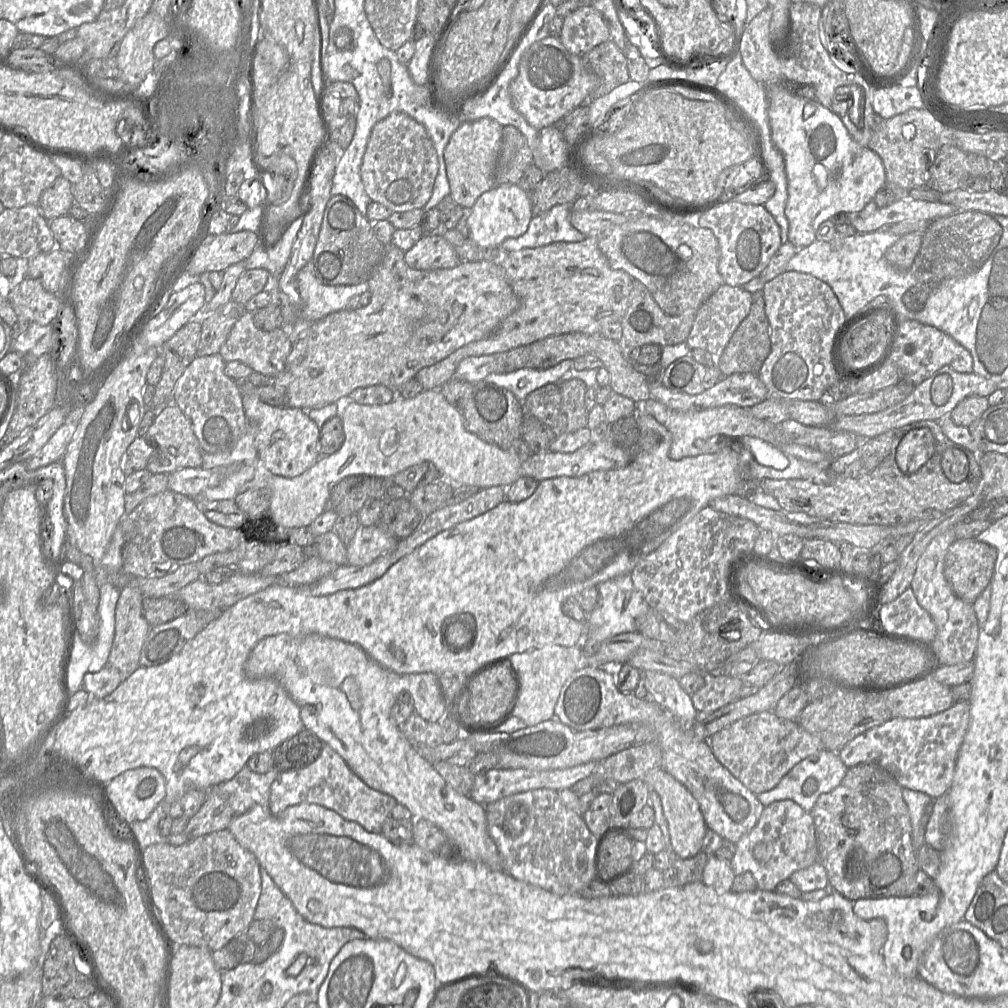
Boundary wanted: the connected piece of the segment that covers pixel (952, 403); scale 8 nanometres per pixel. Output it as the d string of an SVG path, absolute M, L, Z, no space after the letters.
M944 366L931 377L915 386L905 399L888 409L873 414L836 416L828 427L837 431L854 433L862 438L871 438L918 421L941 421L949 417L950 412L963 399L970 396L988 397L996 389L998 389L997 384L988 378L974 372L960 373L949 366Z

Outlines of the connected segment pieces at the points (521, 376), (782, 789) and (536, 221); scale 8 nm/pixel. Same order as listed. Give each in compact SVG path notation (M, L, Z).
M567 359L548 369L526 366L510 373L490 373L484 380L511 391L523 402L531 392L542 386L560 385L563 374L572 368L574 368L574 360Z
M822 749L797 763L773 789L756 796L764 807L788 799L794 801L807 813L811 813L818 797L836 788L845 777L847 770L838 753Z
M570 203L558 204L544 213L534 215L523 235L503 241L502 251L535 248L554 242L580 242L584 240L586 236L573 227L570 222L571 207Z

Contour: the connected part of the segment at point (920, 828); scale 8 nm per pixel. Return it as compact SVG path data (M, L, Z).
M902 789L902 796L908 807L912 826L913 846L917 850L925 845L925 826L928 821L928 816L925 816L925 812L933 799L925 793L909 789Z

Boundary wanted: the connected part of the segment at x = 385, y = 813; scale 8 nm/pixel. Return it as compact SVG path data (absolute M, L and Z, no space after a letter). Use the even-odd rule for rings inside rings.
M326 743L315 762L299 770L279 773L271 785L269 810L273 815L279 815L287 808L302 803L317 804L333 810L344 819L356 822L374 833L381 832L384 822L397 805L394 797L367 785Z

